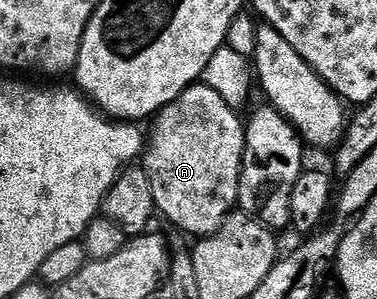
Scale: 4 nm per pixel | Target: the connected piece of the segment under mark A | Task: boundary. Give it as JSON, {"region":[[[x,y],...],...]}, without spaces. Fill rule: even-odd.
{"region":[[[196,84],[185,88],[185,92],[181,92],[177,100],[154,115],[150,123],[152,126],[151,130],[149,126],[149,137],[141,155],[141,165],[153,188],[156,211],[160,215],[164,214],[179,229],[176,231],[184,235],[195,234],[196,239],[206,238],[208,234],[217,232],[228,215],[236,209],[245,152],[245,122],[238,116],[237,110],[230,107],[213,88]]]}

